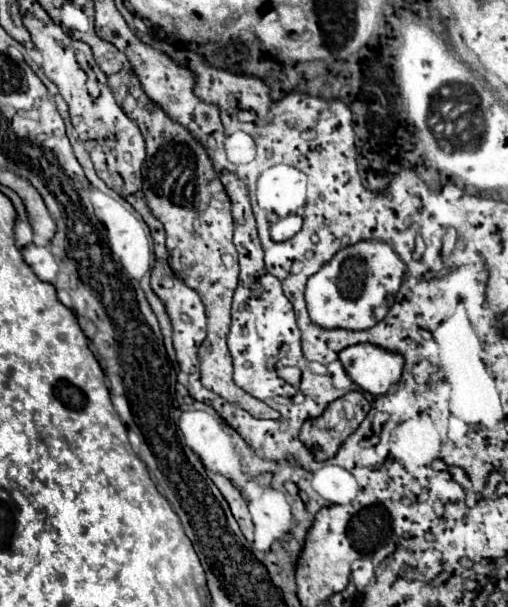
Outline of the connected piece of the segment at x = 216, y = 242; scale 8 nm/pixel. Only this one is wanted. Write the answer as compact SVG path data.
M94 30L88 32L70 32L72 38L86 42L96 58L96 64L108 78L108 86L114 92L114 98L124 106L126 98L134 98L136 106L128 116L138 124L146 140L146 162L142 168L142 190L148 202L150 212L164 224L166 230L166 248L170 254L174 274L184 280L184 284L196 290L206 306L208 316L208 344L210 352L200 360L200 382L204 388L222 396L230 404L238 404L242 410L254 418L278 418L278 412L266 406L264 402L252 398L232 380L232 358L226 348L226 336L230 332L230 304L232 294L238 284L238 252L232 244L232 214L230 198L224 192L212 160L200 146L200 142L180 124L172 122L164 110L150 102L144 94L138 78L134 76L128 58L116 50L110 42L104 42L96 36Z

